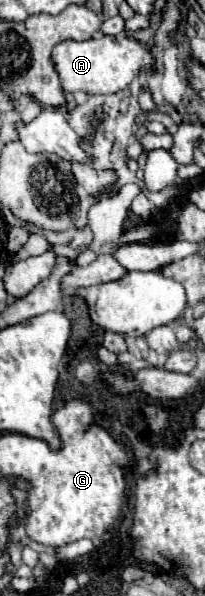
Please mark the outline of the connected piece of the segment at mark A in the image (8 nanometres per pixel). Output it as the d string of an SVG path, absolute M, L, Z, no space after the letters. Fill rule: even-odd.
M125 34L91 38L85 42L61 42L53 50L53 60L65 92L115 94L119 90L125 90L125 86L129 86L141 70L145 70L147 74L155 72L155 58L149 48L135 38L127 38Z

